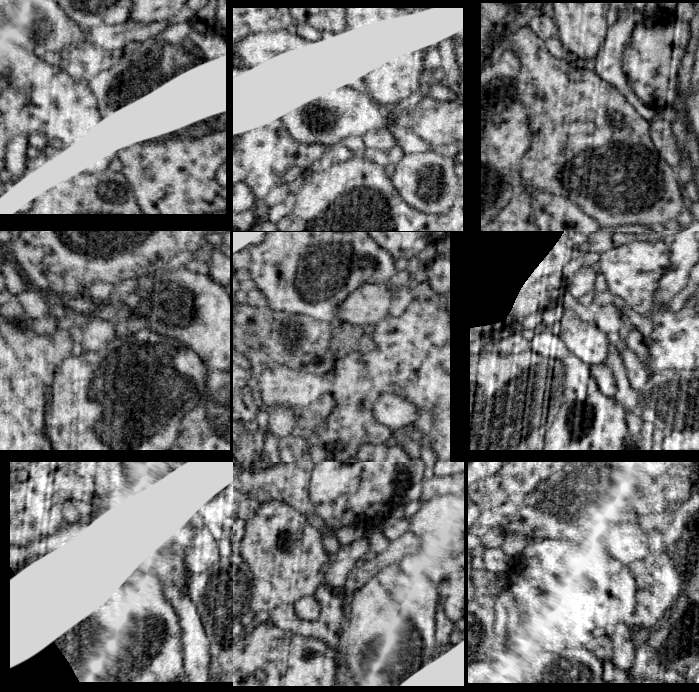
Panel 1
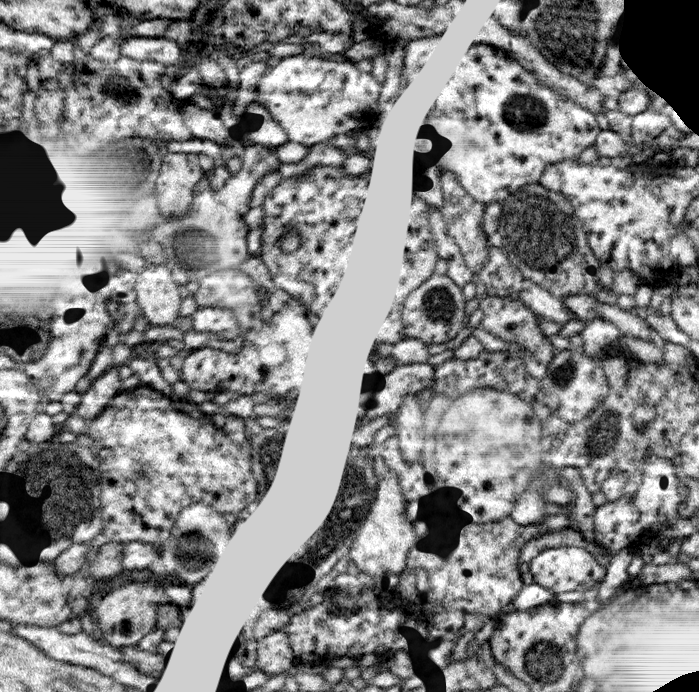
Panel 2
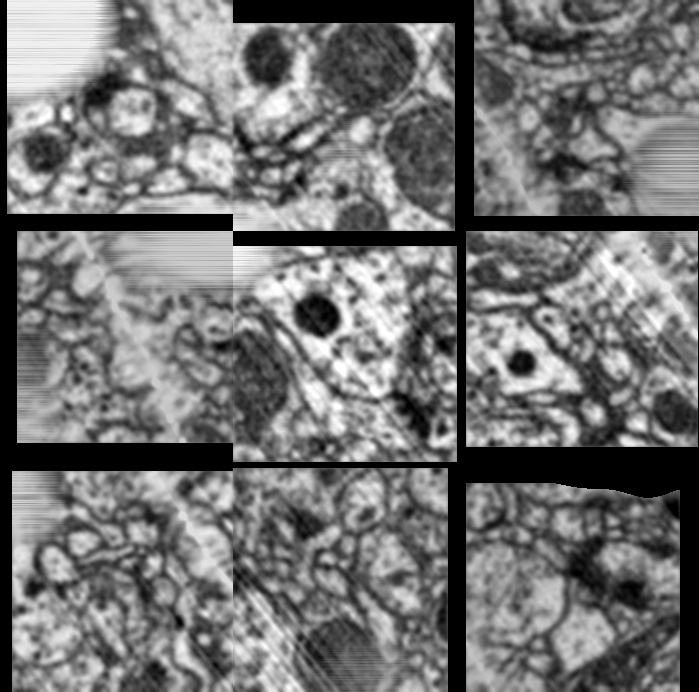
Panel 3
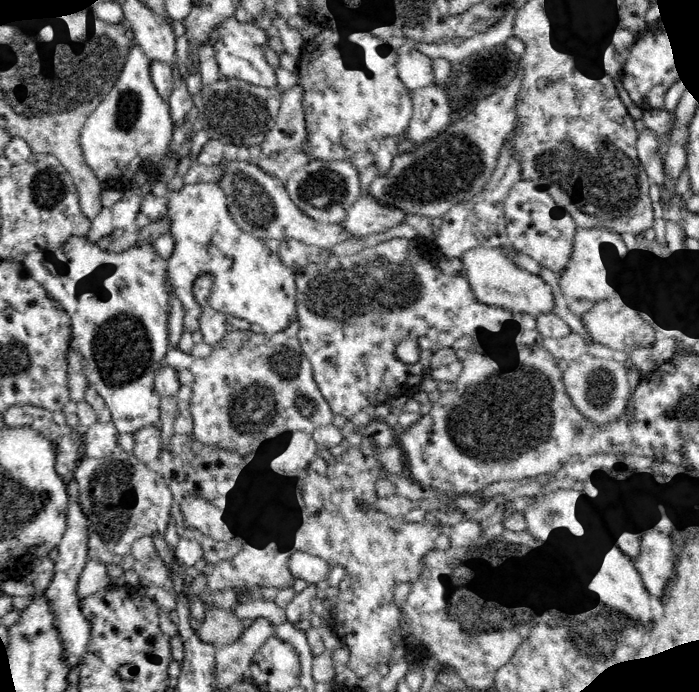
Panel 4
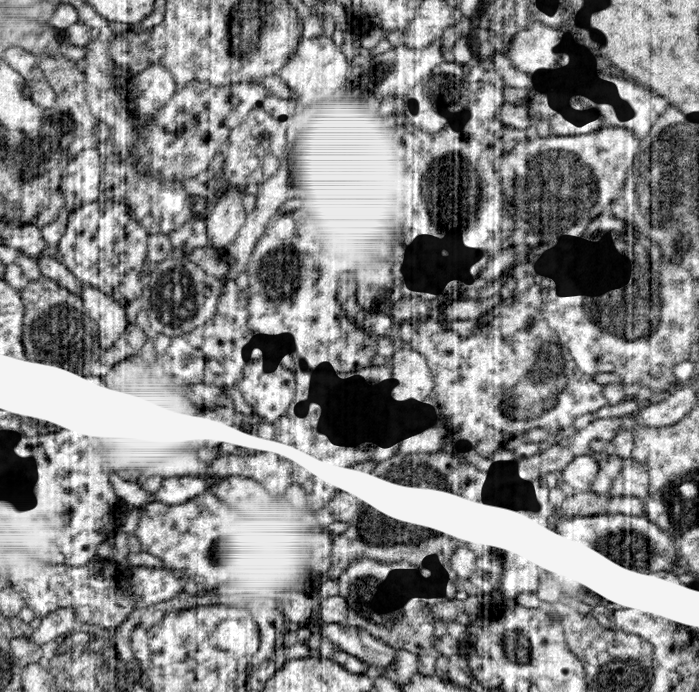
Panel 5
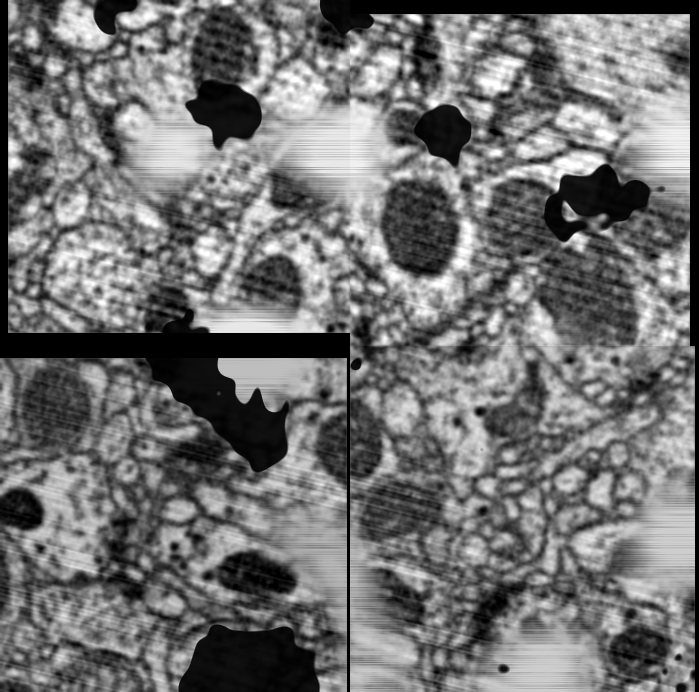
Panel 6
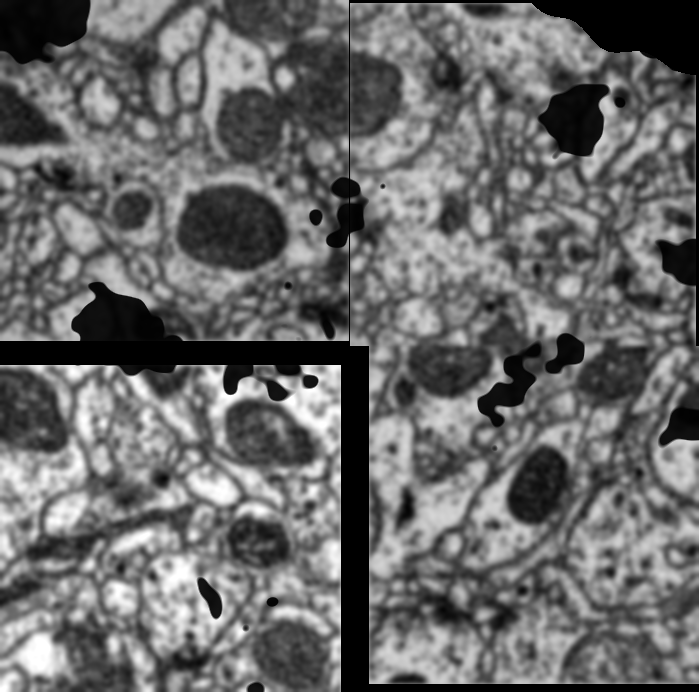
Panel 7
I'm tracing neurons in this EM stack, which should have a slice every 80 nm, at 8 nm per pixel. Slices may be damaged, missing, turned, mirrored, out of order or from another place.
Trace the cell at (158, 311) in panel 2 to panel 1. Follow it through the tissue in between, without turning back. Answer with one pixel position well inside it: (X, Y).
(368, 304)

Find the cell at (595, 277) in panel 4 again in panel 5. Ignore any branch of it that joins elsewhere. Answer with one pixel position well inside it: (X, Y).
(319, 69)

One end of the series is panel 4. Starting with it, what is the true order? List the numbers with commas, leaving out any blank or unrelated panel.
4, 1, 7, 6, 5, 3, 2

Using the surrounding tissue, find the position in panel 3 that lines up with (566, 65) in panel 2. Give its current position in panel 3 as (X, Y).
(265, 349)

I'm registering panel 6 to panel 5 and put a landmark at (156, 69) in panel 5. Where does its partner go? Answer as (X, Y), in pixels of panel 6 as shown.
(133, 102)

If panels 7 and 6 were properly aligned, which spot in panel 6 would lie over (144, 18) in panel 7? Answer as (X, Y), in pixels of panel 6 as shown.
(594, 83)

